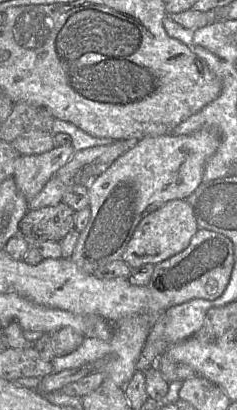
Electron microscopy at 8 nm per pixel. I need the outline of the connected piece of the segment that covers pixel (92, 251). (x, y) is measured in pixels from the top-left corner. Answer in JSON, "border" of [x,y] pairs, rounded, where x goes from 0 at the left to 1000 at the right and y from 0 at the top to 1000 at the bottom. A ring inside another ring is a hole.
{"border":[[[852,312],[793,329],[734,329],[722,324],[722,327],[679,329],[679,332],[608,334],[595,341],[586,341],[553,363],[544,363],[536,371],[502,380],[481,395],[473,395],[460,402],[460,407],[435,424],[392,437],[367,449],[371,473],[376,473],[376,485],[380,485],[376,502],[384,510],[384,527],[363,556],[350,563],[342,563],[333,571],[325,595],[300,624],[304,637],[346,661],[392,668],[397,661],[422,649],[439,649],[473,637],[515,632],[515,622],[532,607],[540,590],[549,588],[574,554],[582,551],[582,546],[608,529],[616,529],[624,522],[675,507],[696,495],[722,488],[785,485],[835,459],[835,454],[852,446],[865,400],[873,390],[911,371],[911,366],[920,363],[928,354],[928,346],[932,346],[932,339],[928,339],[928,329],[916,315]]]}

